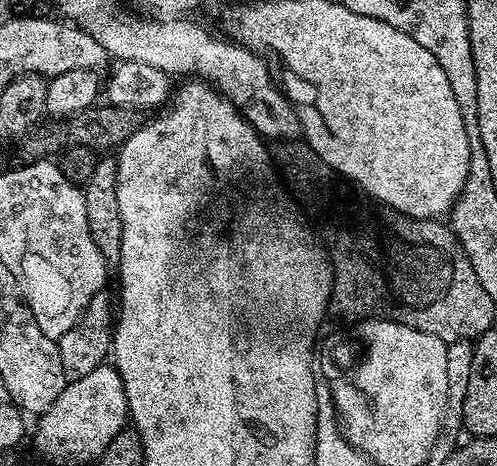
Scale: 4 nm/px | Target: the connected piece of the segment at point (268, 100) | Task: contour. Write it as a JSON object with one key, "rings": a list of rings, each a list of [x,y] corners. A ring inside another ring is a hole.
{"rings":[[[145,16],[140,17],[97,18],[93,23],[88,23],[87,29],[95,40],[99,40],[99,44],[103,44],[110,59],[117,62],[151,64],[170,76],[185,74],[181,76],[192,76],[194,79],[215,84],[217,90],[237,109],[237,113],[242,114],[256,128],[262,139],[293,140],[296,139],[293,137],[298,137],[301,134],[301,121],[297,118],[297,107],[290,102],[285,91],[281,89],[269,63],[264,62],[259,55],[232,40],[220,42],[215,35],[208,34],[199,23],[189,22],[193,20],[185,16],[164,20],[150,20]]]}

